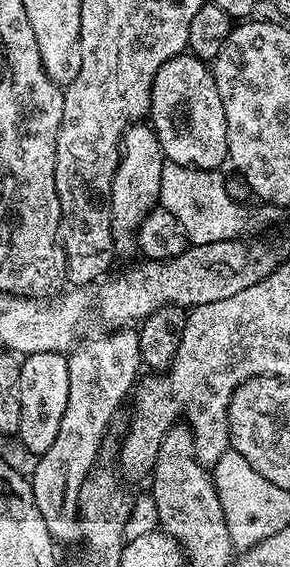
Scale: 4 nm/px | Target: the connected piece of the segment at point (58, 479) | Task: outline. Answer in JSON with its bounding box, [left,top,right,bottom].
[28,327,143,543]

